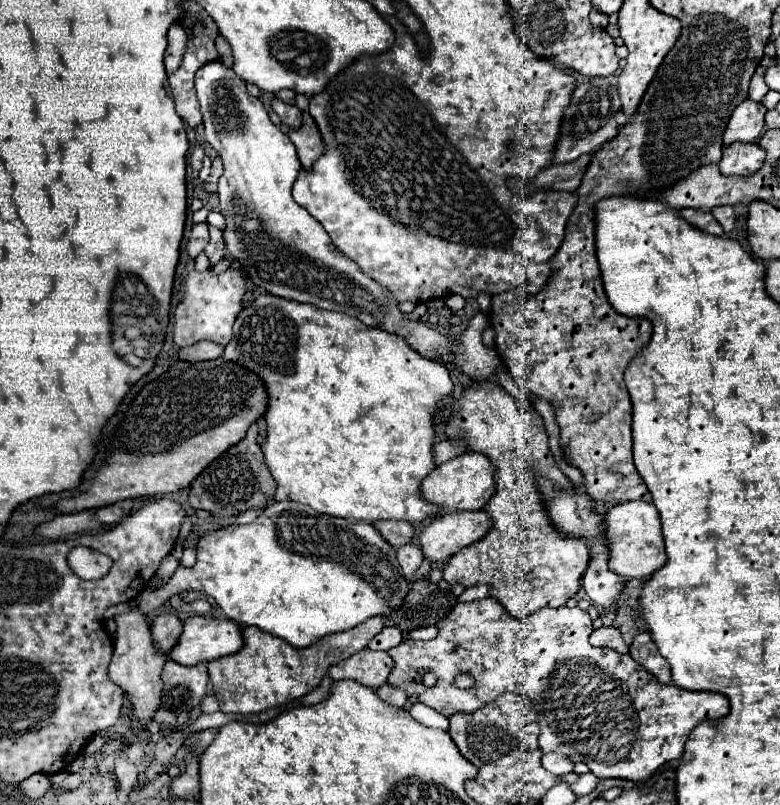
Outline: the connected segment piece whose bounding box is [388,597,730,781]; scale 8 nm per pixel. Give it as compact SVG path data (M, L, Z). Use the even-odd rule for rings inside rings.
M486 597L486 599L476 599L476 601L470 601L470 603L458 603L450 615L446 615L446 619L442 619L438 623L440 627L440 633L436 639L432 641L402 641L398 647L392 647L388 653L390 657L394 659L394 669L390 671L388 675L388 681L392 685L398 685L402 689L408 691L408 695L418 695L420 697L420 703L436 709L438 713L442 713L444 717L452 717L456 713L474 713L478 711L480 707L492 703L494 699L498 699L500 695L504 695L504 691L514 691L514 693L520 693L524 697L528 697L538 713L538 725L540 725L540 737L538 737L538 745L540 745L540 753L546 755L546 753L552 753L552 751L558 751L562 755L566 755L572 763L586 763L590 767L590 771L604 779L604 777L620 777L620 779L630 779L630 781L646 781L660 765L672 761L672 759L680 759L684 755L684 743L690 735L690 731L704 719L720 719L728 713L728 699L722 695L722 693L714 693L714 691L688 691L688 689L682 689L682 687L676 687L676 685L666 685L666 683L660 683L658 679L654 679L654 675L650 675L648 671L644 671L638 663L634 663L634 659L626 653L626 655L620 655L618 651L614 649L596 649L588 643L588 637L590 633L594 631L592 627L592 619L590 615L580 609L580 607L558 607L558 609L540 609L536 613L532 613L526 621L518 621L514 615L510 615L494 597ZM420 669L430 669L434 671L436 675L436 685L434 687L424 687L420 683L420 677L418 677L418 671ZM460 671L468 671L474 679L476 679L476 685L472 689L456 689L454 687L454 677L460 673Z

